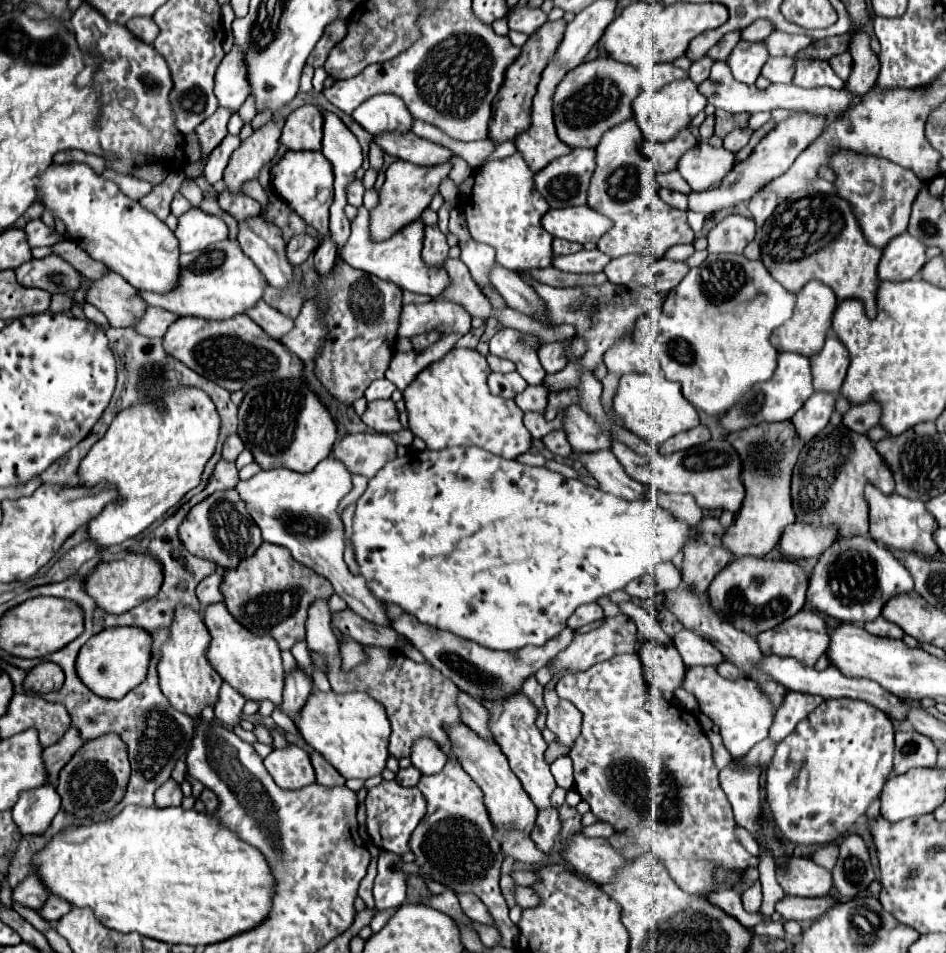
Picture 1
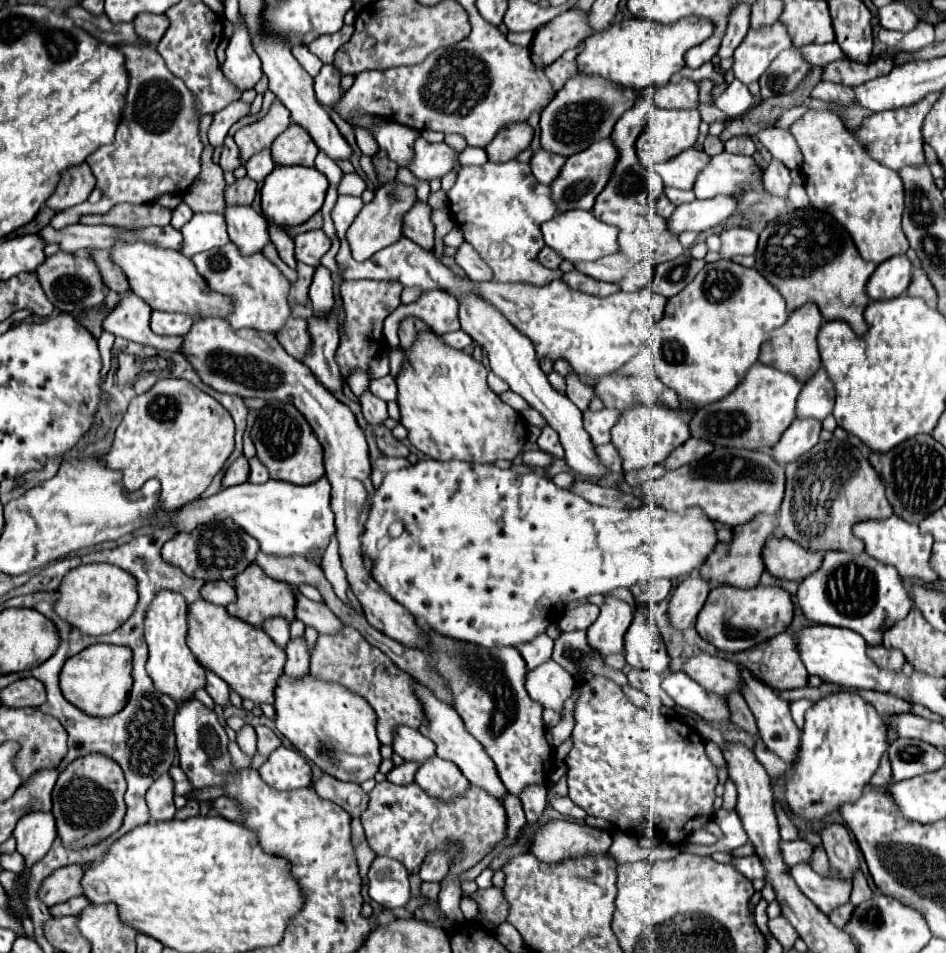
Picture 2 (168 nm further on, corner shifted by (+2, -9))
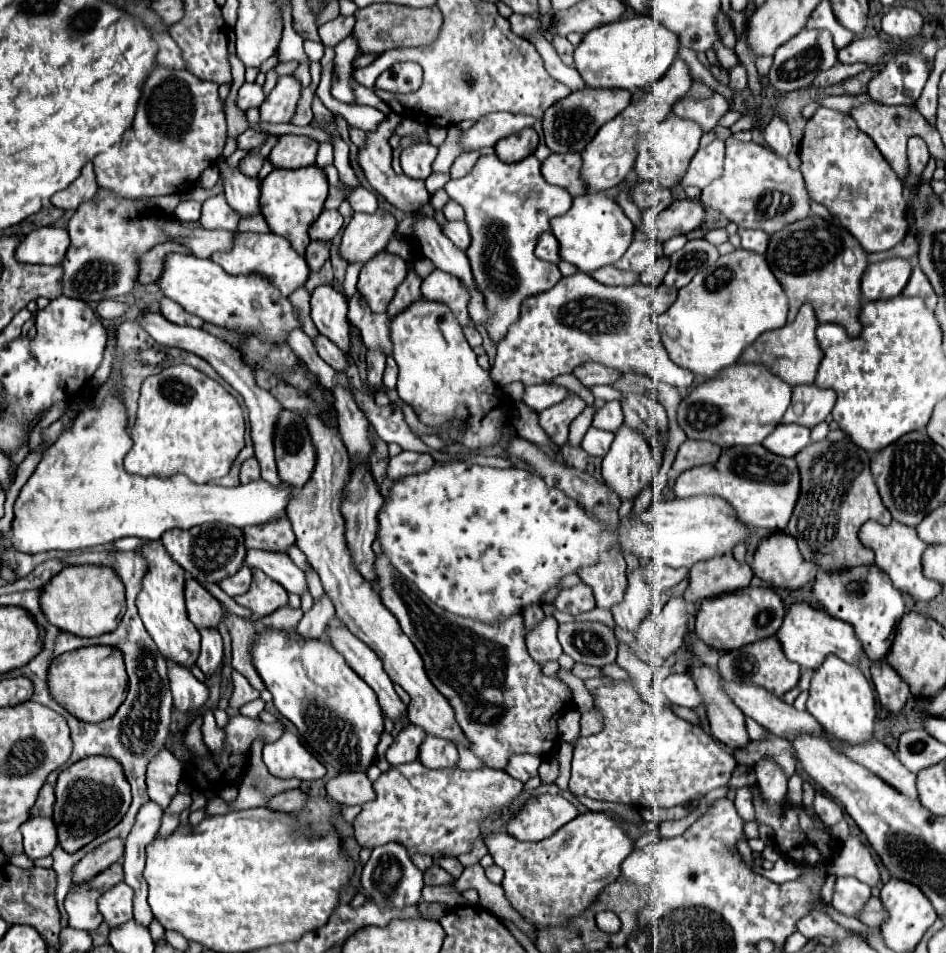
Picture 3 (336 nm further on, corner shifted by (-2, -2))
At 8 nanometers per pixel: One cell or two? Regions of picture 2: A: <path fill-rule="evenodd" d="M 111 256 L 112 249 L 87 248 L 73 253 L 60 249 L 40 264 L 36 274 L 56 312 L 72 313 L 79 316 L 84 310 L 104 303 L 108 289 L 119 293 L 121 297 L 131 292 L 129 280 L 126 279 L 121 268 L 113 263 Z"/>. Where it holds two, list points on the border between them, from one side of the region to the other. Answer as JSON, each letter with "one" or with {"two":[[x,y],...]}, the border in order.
{"A":{"two":[[94,249],[92,252],[93,261],[104,284],[108,288]]}}

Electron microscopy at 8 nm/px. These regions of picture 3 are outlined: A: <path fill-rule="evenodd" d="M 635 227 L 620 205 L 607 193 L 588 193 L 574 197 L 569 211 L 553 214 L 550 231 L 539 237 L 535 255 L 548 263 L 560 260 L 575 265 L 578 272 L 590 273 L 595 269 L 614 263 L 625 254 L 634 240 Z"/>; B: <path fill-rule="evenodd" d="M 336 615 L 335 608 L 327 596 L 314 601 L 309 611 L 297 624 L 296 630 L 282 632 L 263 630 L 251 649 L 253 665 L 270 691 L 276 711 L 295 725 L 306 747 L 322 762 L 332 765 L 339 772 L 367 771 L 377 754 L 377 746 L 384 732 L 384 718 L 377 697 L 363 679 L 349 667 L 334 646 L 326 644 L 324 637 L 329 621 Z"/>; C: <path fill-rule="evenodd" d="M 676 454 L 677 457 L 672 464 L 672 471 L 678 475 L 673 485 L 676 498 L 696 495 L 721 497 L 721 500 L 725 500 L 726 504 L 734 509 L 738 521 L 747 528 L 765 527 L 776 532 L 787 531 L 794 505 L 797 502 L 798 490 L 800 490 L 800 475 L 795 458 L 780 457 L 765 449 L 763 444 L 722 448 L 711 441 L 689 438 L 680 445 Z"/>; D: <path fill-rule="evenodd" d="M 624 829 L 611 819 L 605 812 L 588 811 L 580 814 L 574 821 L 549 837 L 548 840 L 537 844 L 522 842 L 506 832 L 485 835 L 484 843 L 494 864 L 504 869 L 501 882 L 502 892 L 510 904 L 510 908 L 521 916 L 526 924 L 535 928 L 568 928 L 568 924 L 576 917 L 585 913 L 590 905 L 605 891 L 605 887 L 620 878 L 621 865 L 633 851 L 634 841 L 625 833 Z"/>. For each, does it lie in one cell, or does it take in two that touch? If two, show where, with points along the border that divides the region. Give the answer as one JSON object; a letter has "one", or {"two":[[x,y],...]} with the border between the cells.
{"A":{"two":[[550,229],[558,243],[558,256],[560,259]]},"B":{"two":[[296,630],[295,632],[303,639],[322,639]]},"C":{"two":[[722,448],[715,461],[696,464],[677,474]]},"D":"one"}

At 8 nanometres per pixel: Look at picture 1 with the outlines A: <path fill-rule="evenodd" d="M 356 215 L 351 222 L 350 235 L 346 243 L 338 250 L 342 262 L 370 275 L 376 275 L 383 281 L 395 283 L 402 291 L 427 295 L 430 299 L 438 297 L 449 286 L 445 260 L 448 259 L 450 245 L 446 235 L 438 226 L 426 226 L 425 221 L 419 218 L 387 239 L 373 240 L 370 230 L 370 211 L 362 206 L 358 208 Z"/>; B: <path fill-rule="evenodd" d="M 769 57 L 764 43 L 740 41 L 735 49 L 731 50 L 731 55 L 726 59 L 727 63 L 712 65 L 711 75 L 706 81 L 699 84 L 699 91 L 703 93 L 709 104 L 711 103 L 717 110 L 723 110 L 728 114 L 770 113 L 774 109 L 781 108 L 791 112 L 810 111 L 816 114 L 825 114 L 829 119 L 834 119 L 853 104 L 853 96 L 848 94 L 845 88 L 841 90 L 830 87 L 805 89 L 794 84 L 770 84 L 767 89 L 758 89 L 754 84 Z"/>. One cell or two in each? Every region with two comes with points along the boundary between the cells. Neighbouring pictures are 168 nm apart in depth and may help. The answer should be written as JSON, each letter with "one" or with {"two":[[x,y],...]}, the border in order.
{"A":{"two":[[426,226],[423,232],[420,257],[429,266],[444,269]]},"B":{"two":[[727,63],[728,69],[735,78],[740,82],[753,85]]}}

